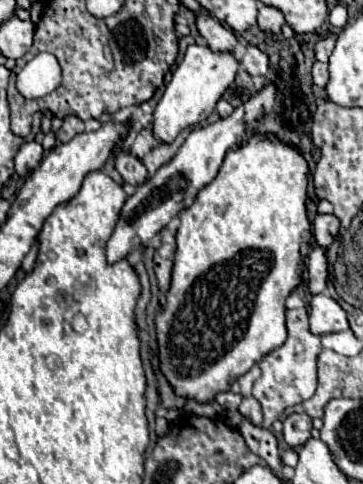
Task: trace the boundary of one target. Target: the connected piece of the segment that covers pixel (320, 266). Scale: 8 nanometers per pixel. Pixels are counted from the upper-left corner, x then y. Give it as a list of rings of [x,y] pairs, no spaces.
[[[314,248],[312,254],[308,256],[308,290],[312,296],[326,290],[326,278],[328,278],[326,250]]]

